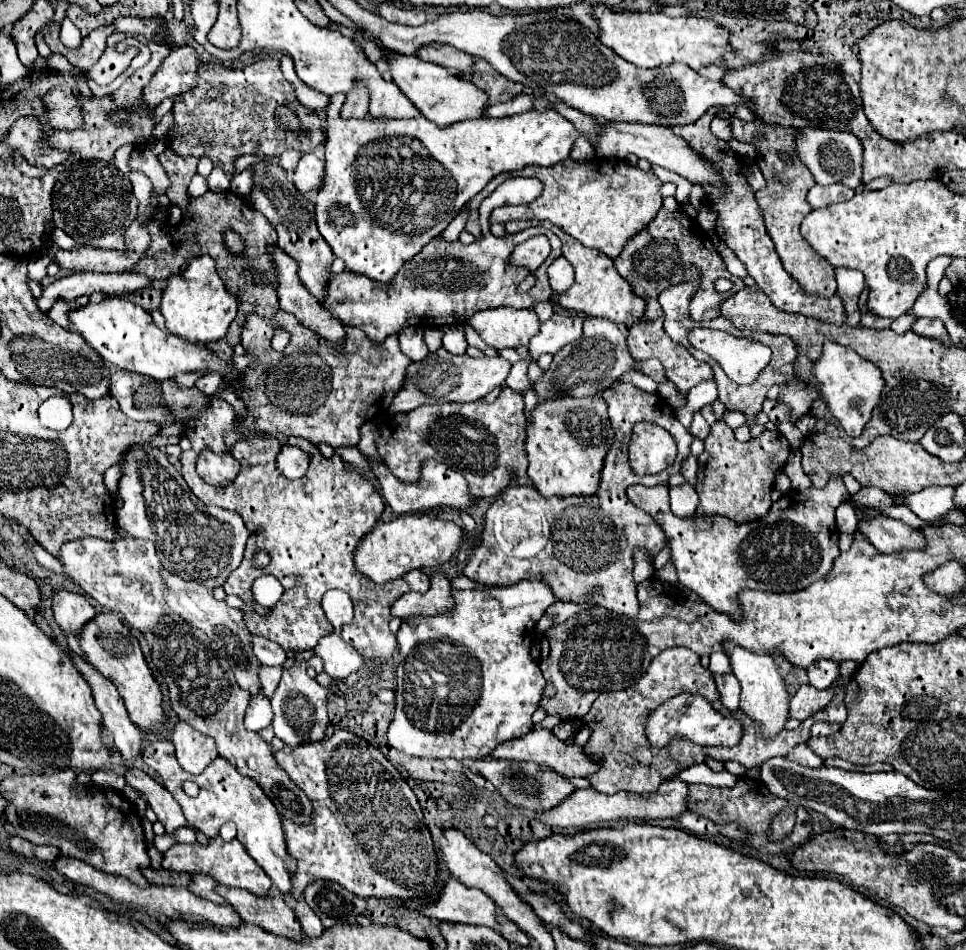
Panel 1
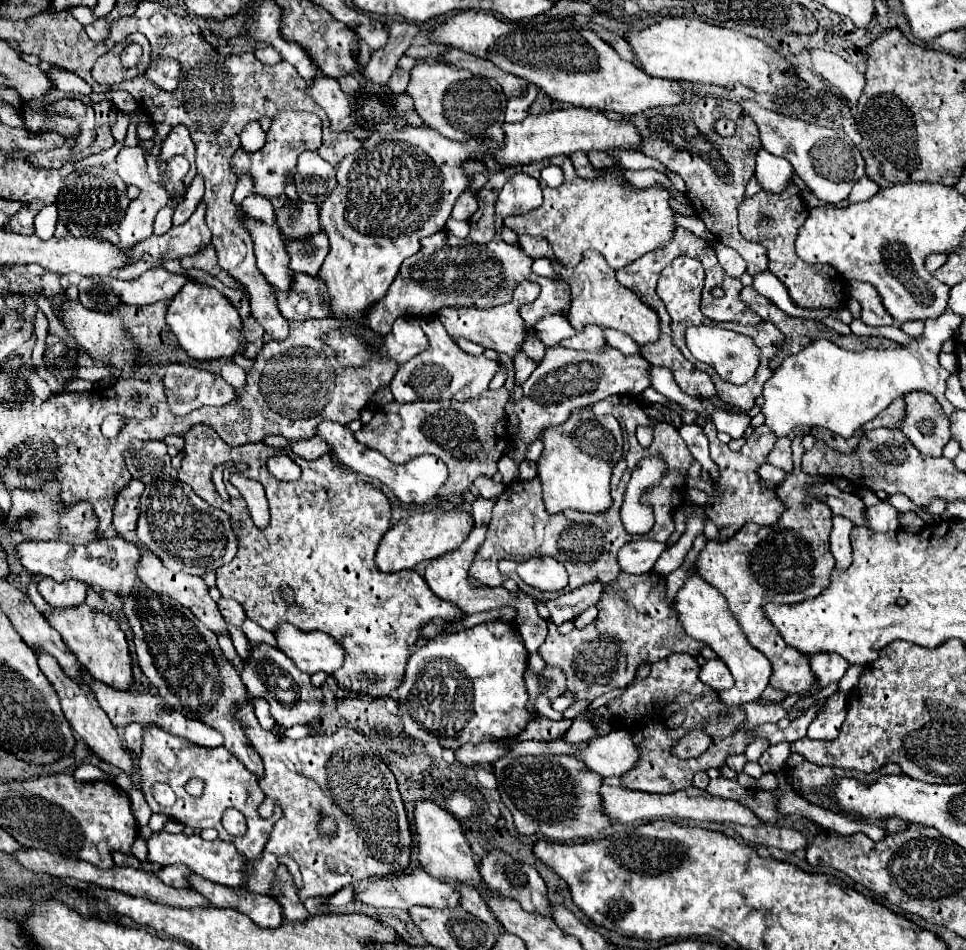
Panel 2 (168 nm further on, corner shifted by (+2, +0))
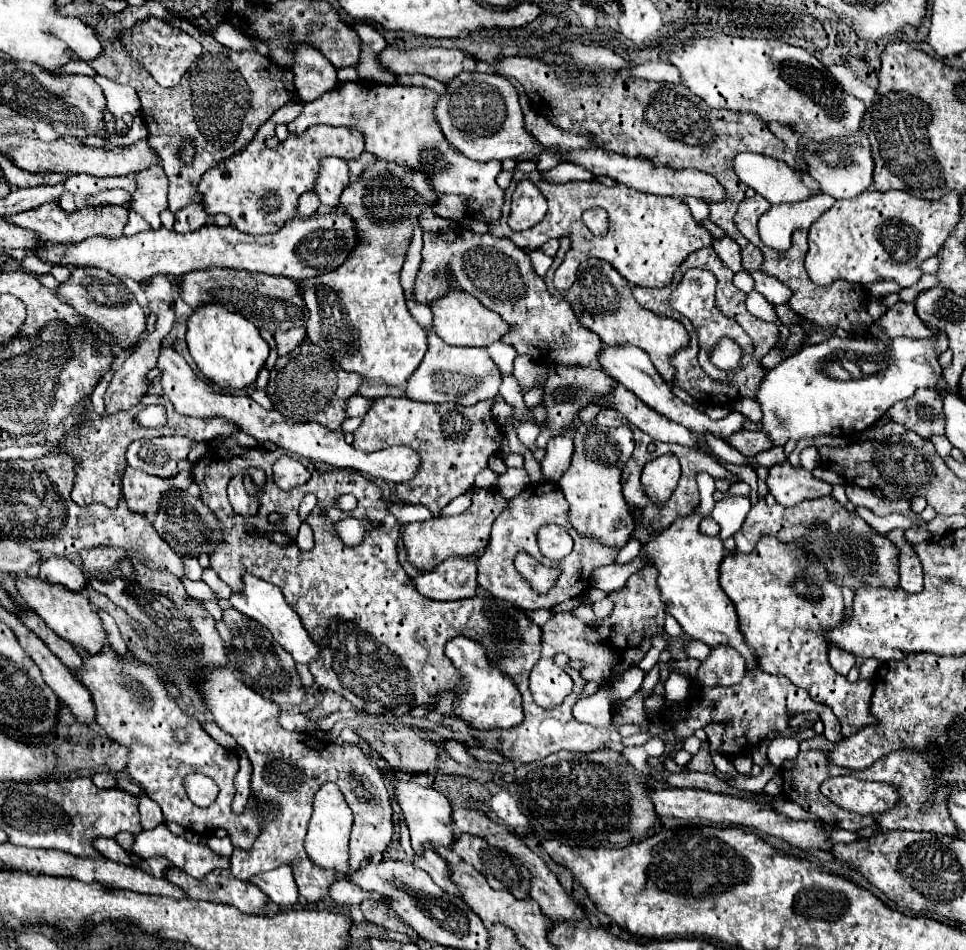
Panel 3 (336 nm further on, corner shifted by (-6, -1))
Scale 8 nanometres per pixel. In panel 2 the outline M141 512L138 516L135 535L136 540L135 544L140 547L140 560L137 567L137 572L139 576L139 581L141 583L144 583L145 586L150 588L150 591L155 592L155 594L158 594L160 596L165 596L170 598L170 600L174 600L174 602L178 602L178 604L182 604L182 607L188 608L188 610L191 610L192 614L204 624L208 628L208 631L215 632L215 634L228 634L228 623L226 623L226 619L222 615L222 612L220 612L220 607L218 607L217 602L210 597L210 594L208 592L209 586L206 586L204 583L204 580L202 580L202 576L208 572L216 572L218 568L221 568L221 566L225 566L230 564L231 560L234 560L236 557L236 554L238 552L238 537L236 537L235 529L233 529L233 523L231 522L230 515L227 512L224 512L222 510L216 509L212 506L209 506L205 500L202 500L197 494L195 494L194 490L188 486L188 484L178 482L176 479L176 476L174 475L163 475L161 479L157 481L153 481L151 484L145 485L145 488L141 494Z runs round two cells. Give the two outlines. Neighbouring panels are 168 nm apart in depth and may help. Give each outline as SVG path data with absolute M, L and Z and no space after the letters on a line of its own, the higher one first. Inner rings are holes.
M163 475L161 479L145 485L141 494L141 512L138 516L135 535L143 547L150 549L172 572L204 576L208 570L216 572L221 566L230 564L238 552L238 537L227 512L209 506L188 484L178 482L174 475Z
M135 540L135 544L140 547L140 560L137 567L139 581L144 583L145 586L150 588L150 591L155 592L160 596L165 596L182 604L182 607L191 610L192 614L208 628L208 631L215 632L215 634L228 634L228 623L220 612L217 602L210 597L208 592L209 586L206 586L201 576L185 574L184 572L172 572L169 568L165 568L165 564L162 564L157 556L139 544L139 541Z

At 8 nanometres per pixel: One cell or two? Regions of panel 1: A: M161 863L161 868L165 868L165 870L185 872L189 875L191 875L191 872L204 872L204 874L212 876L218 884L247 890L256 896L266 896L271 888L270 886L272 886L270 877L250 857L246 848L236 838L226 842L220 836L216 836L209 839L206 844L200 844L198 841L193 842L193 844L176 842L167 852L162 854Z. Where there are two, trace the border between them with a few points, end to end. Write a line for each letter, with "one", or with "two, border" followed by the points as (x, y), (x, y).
A: one

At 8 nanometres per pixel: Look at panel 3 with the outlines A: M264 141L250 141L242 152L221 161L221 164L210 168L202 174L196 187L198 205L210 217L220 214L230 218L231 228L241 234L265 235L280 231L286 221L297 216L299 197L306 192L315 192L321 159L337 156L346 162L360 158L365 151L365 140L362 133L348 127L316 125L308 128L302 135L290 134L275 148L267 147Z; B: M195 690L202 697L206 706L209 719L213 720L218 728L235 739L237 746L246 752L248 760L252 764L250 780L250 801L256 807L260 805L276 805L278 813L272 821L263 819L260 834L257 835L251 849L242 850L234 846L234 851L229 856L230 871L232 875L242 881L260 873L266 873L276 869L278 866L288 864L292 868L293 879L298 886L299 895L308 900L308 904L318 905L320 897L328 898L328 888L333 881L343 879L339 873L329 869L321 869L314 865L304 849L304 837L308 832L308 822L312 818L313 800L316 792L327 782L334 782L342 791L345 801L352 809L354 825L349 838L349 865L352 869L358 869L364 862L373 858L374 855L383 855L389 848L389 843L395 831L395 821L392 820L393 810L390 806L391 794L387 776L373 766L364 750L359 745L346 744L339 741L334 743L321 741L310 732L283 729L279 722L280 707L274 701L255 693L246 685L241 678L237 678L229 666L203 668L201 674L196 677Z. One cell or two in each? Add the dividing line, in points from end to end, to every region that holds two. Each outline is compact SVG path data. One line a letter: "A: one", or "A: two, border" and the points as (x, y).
A: one
B: one

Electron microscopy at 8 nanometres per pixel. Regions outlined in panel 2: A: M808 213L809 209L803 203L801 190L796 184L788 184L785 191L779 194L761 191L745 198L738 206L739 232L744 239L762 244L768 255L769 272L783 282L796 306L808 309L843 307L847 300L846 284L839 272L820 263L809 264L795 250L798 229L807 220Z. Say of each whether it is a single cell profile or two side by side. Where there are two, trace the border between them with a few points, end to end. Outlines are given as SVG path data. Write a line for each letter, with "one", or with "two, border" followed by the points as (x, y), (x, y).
A: one

